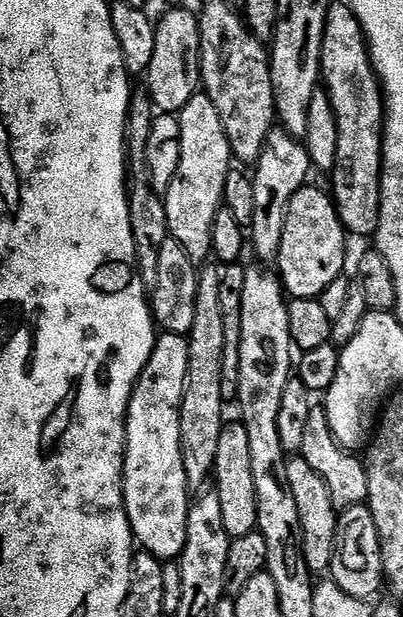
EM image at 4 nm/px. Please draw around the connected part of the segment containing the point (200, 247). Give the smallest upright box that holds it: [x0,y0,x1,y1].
[164,91,230,263]

